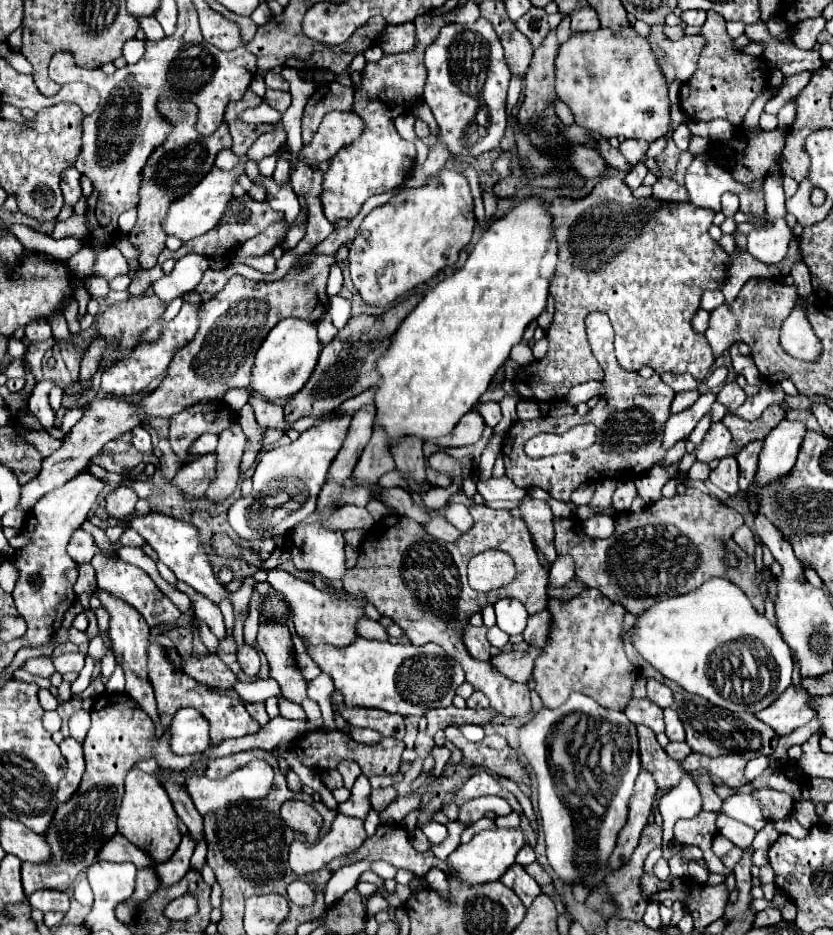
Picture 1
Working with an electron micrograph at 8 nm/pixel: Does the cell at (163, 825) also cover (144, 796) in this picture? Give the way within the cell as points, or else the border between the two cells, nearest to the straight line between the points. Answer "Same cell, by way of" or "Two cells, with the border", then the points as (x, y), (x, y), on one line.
Same cell, by way of (148, 814)

